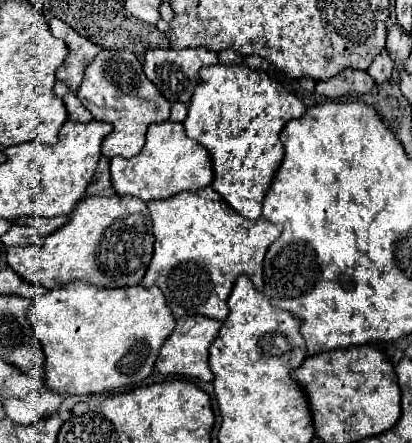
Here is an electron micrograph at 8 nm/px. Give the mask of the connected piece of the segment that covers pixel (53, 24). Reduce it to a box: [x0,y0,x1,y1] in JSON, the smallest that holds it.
[48,18,102,90]

